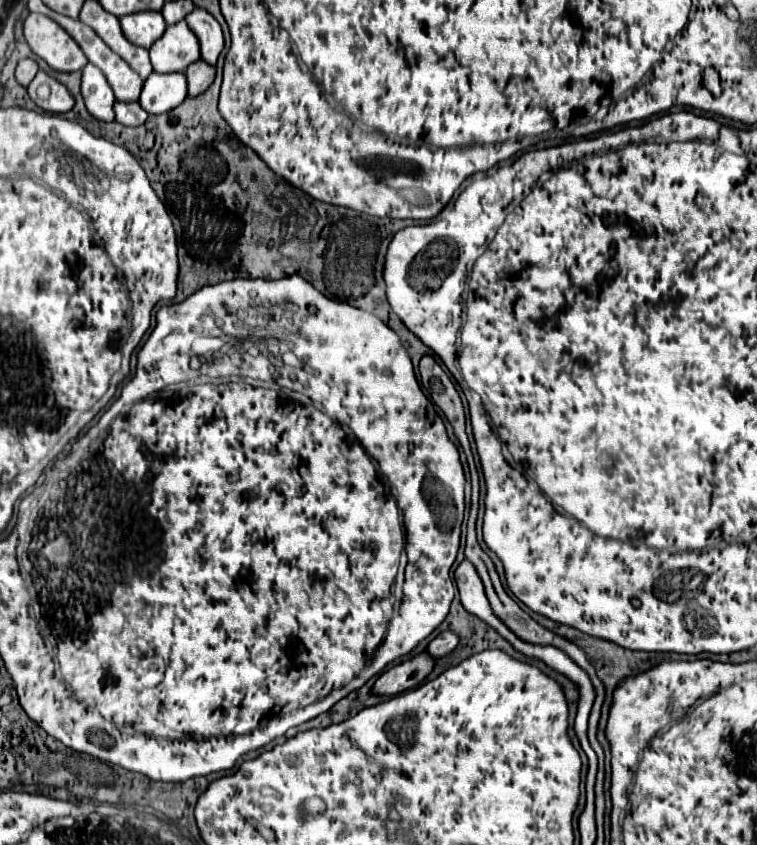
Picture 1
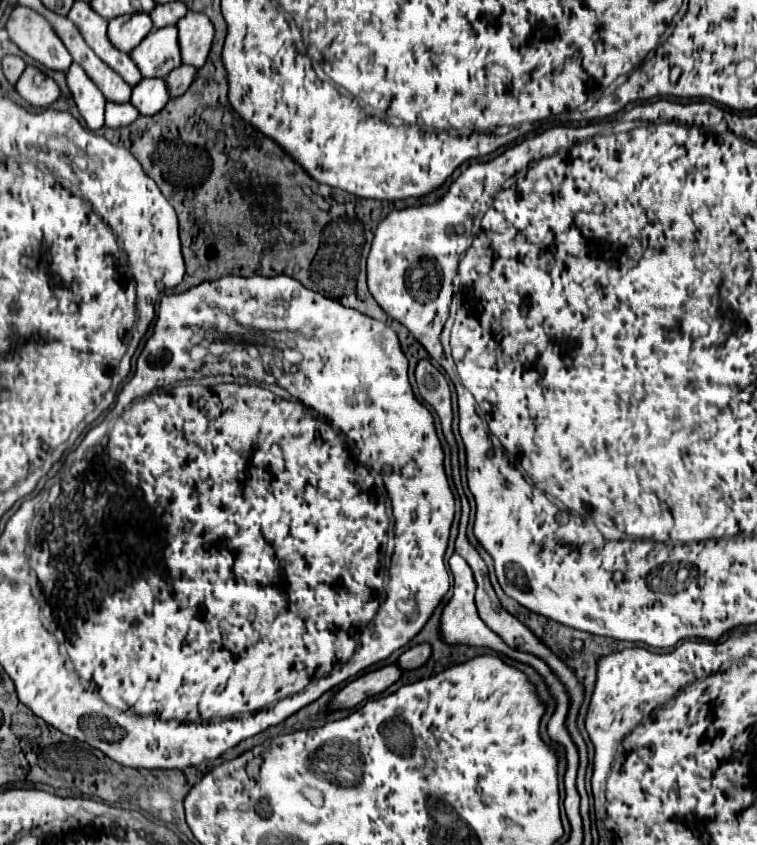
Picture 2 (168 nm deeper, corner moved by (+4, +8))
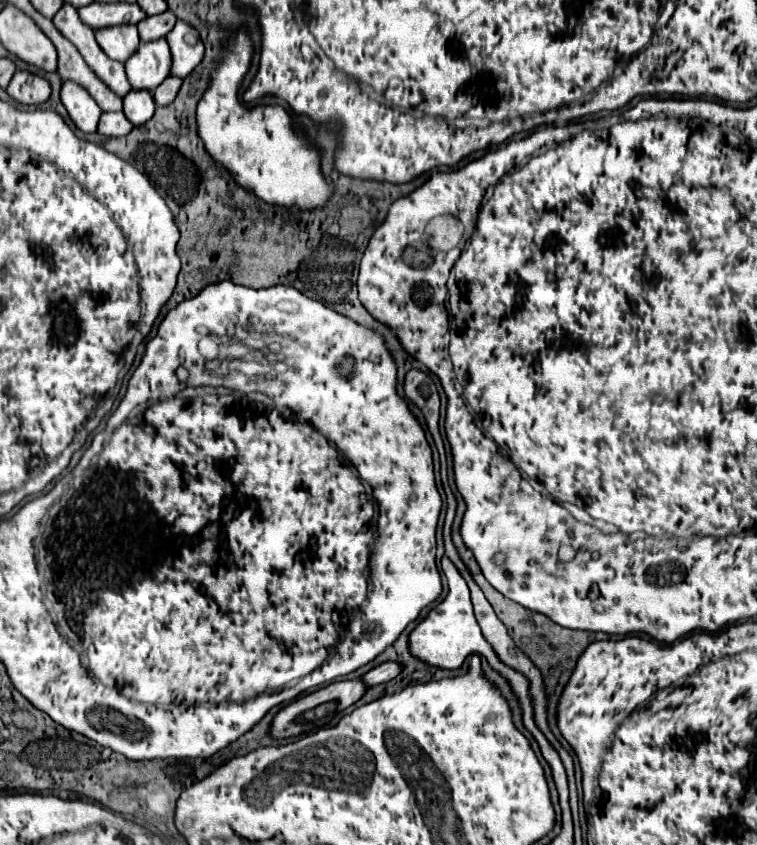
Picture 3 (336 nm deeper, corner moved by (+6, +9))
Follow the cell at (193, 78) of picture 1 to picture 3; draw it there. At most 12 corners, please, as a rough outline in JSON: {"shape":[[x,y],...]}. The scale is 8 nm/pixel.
{"shape":[[168,77],[152,93],[156,105],[170,105],[182,79]]}

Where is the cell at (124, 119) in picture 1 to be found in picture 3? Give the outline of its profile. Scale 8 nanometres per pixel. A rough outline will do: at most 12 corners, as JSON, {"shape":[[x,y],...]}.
{"shape":[[122,111],[102,113],[98,133],[124,137],[134,125]]}

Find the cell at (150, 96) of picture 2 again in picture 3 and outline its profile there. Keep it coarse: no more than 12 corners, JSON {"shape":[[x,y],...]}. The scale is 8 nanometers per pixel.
{"shape":[[130,91],[124,115],[134,127],[152,119],[156,103],[150,91]]}

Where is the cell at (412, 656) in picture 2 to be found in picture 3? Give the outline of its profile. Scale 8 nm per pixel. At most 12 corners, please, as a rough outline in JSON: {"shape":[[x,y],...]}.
{"shape":[[388,661],[362,675],[366,687],[394,679],[402,667]]}

